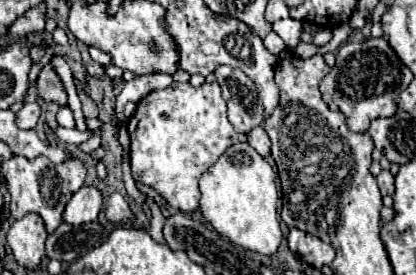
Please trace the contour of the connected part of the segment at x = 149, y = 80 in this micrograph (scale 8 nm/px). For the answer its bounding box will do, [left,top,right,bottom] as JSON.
[115,74,173,120]

